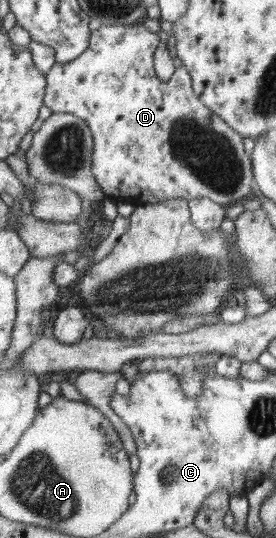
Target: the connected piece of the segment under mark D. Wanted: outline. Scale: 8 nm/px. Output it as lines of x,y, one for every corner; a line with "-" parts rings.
134,23
132,25
104,25
93,31
90,46
81,57
76,58
66,65
56,63
47,77
47,91
45,94
45,106
53,113
73,114
84,119
88,127
92,130
95,148
93,156
93,172
97,178
98,185
104,190
108,197
130,198
133,202
140,201
141,204
158,204
172,199
186,199
190,202
195,199
208,198
217,204
225,207
243,202
255,194
255,175
253,174
253,160
251,156
244,152
244,136
239,134
234,127
226,123
225,120
216,114
210,107
202,102
202,99
194,90
194,77
190,70
183,64
177,69
176,74
168,81
157,75
155,68
155,55
161,44
160,36
150,30
146,25

